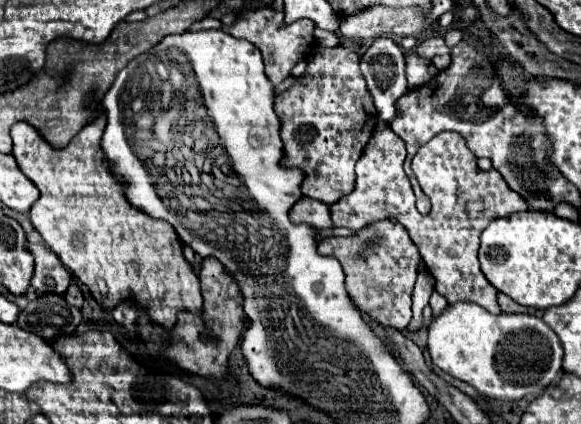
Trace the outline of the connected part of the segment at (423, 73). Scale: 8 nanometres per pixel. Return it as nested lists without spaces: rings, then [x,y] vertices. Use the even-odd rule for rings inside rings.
[[[409,53],[407,55],[407,81],[409,81],[409,87],[417,87],[417,85],[423,85],[425,81],[429,81],[429,73],[427,73],[427,65],[429,61],[425,59],[419,59],[415,53]]]

